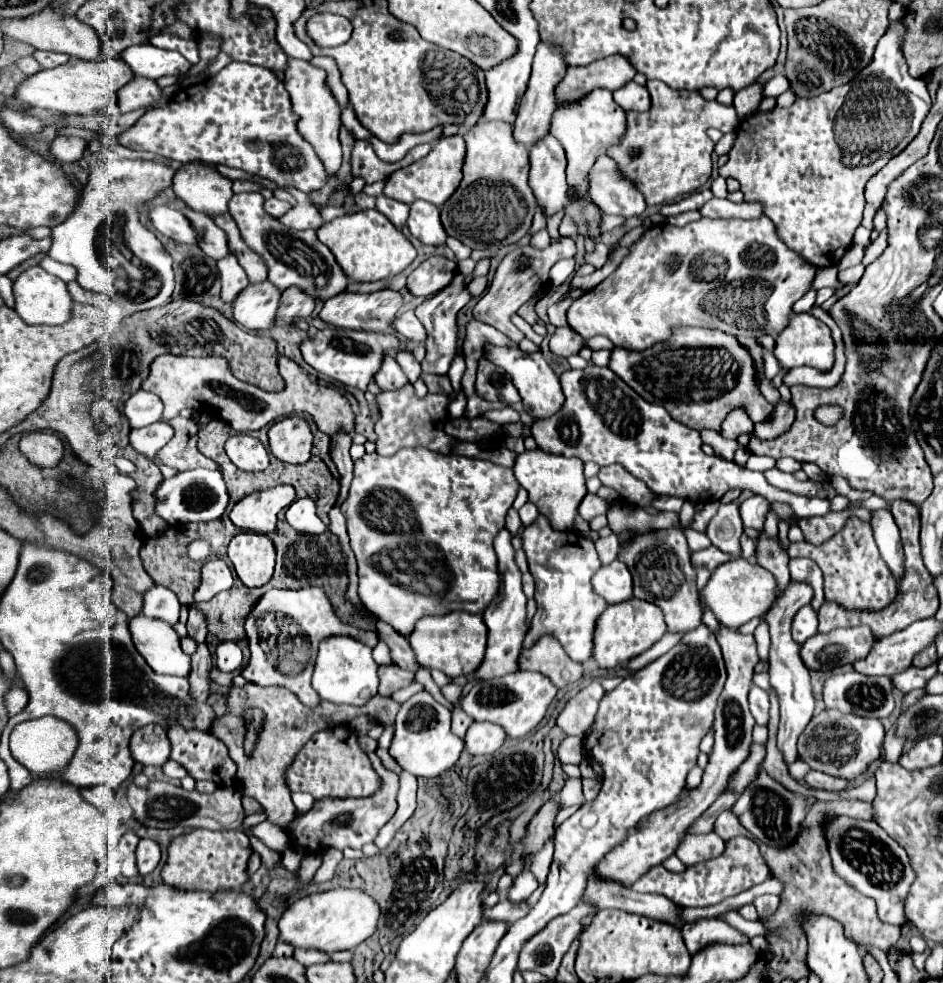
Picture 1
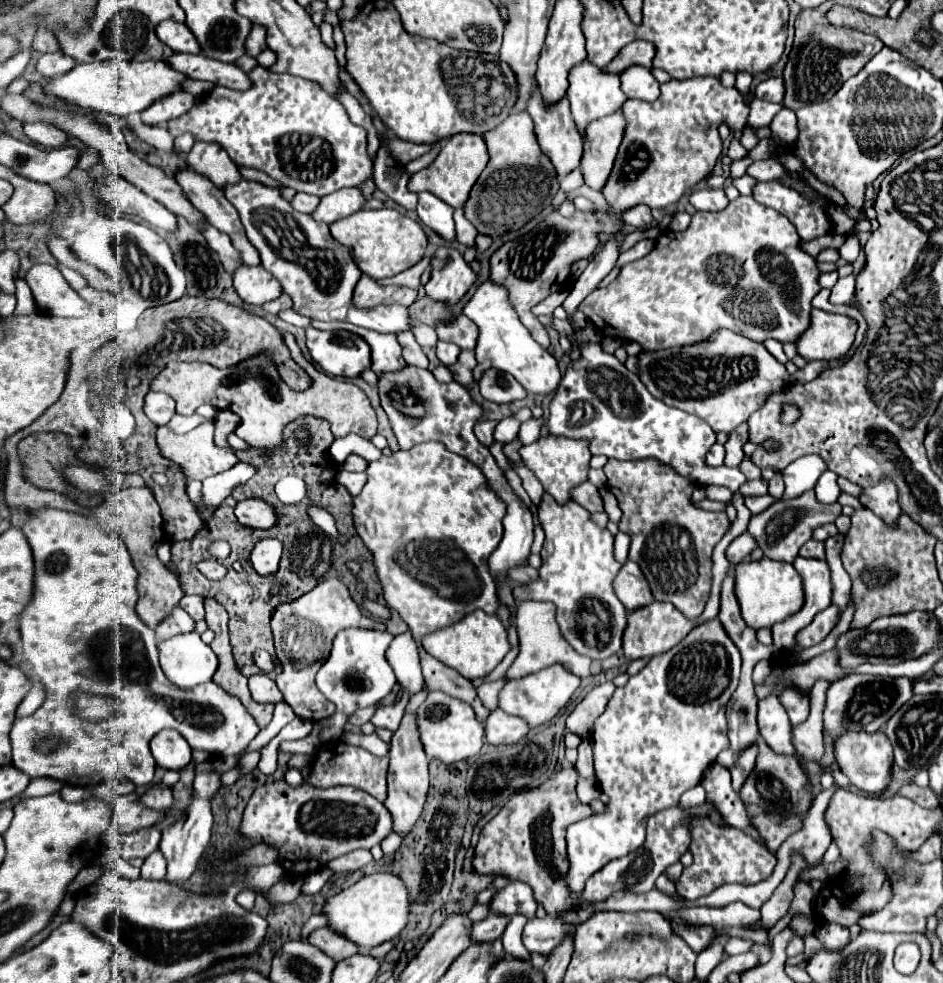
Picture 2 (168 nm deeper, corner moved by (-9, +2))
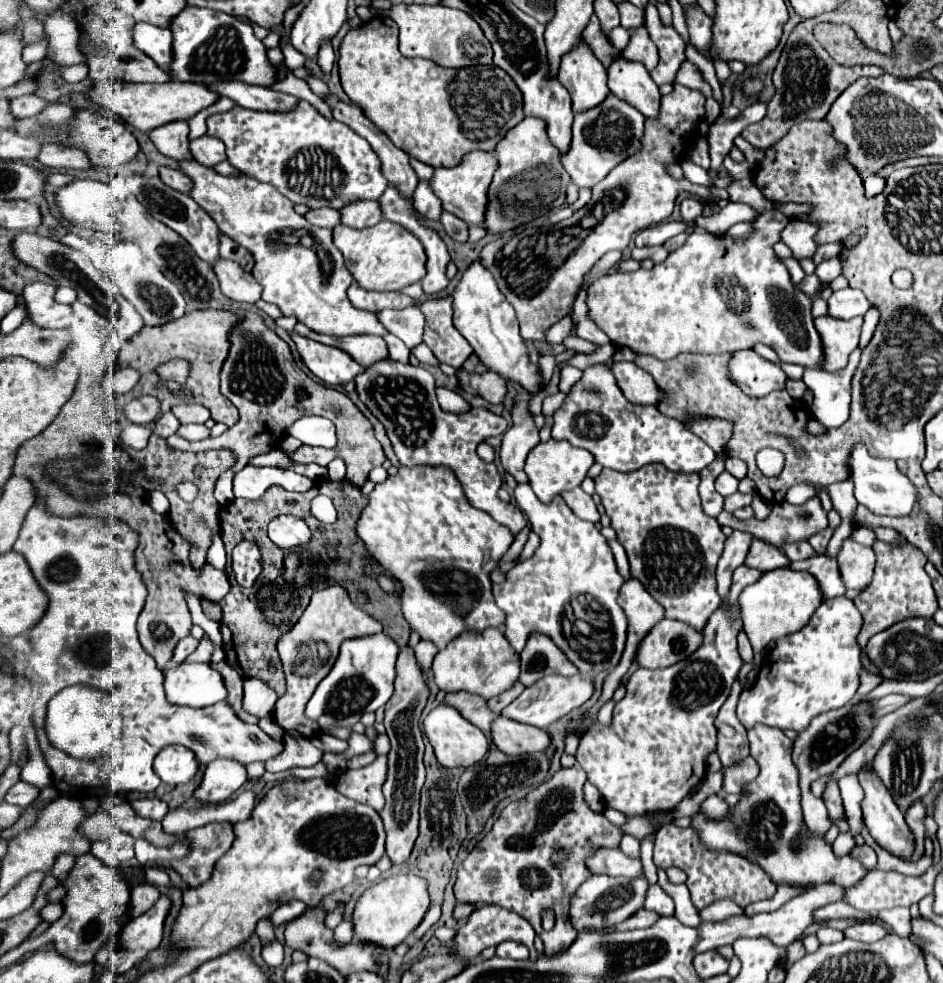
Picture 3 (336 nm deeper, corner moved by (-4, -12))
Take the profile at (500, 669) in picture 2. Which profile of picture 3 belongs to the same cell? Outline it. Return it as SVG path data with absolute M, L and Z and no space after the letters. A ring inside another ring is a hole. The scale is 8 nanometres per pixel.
M518 484L514 498L528 516L532 530L540 536L540 546L532 558L514 566L502 584L492 586L494 600L506 614L506 640L520 654L526 636L530 632L542 632L554 640L580 672L596 674L612 670L624 650L626 616L616 604L624 578L616 570L608 540L592 522L576 518L562 498L542 504L528 484ZM578 620L586 620L590 626L582 630L576 624Z

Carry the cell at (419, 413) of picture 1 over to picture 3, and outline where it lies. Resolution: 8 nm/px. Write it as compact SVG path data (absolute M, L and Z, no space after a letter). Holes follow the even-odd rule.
M382 360L370 366L364 374L358 374L354 382L360 400L384 424L402 466L450 466L472 506L488 512L514 536L526 528L526 516L522 514L522 510L498 498L498 490L502 486L498 468L494 464L486 464L476 454L476 446L480 442L506 432L508 424L502 416L496 416L486 408L470 408L462 414L442 410L434 394L434 376L416 362L400 364L394 360Z

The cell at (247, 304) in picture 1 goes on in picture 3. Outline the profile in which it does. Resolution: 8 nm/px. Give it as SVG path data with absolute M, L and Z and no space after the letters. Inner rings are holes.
M220 258L214 266L214 272L220 280L222 294L228 296L230 300L256 304L262 298L262 286L258 286L254 276L244 272L238 266L238 262L230 262L230 260Z

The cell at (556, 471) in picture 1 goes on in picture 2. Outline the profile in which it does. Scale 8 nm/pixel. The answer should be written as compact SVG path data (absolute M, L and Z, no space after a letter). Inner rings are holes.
M541 436L533 444L527 444L521 448L521 458L523 462L535 472L535 476L541 480L545 492L549 492L557 502L567 502L571 500L571 488L575 484L581 484L587 480L589 472L589 442L587 440L573 440L567 436Z

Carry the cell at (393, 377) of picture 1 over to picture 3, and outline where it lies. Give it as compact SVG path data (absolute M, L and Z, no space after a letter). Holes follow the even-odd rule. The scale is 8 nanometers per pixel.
M296 324L294 328L296 334L300 336L306 336L310 340L316 340L316 342L322 342L322 344L328 346L336 346L336 348L342 348L346 350L358 364L362 364L364 368L366 366L372 366L374 362L380 362L380 360L386 360L388 358L388 350L386 350L386 342L384 338L380 336L368 336L368 334L362 334L362 336L348 336L348 338L334 338L334 336L322 336L322 334L314 334L312 330L308 330L304 324Z

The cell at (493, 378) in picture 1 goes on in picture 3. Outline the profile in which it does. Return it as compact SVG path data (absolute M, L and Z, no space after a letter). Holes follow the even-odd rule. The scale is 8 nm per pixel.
M458 370L458 380L460 380L462 390L476 394L490 404L504 404L504 398L508 394L506 382L502 382L502 378L492 374L492 372L466 374L466 372Z

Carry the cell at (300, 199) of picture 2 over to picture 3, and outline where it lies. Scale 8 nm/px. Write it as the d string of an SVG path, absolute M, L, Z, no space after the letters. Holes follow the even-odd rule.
M328 207L308 210L304 218L306 218L310 224L322 226L322 228L334 228L334 226L340 222L338 210Z

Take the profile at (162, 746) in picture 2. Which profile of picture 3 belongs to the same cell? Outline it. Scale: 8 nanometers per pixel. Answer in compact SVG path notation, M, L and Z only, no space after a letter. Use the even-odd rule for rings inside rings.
M166 746L154 758L154 772L160 776L164 784L176 786L194 778L198 770L198 762L194 752L186 746Z

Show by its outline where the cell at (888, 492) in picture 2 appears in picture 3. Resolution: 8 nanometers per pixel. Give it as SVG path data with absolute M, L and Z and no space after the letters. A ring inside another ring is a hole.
M858 444L852 450L850 468L852 468L852 480L854 480L854 496L856 496L858 504L866 506L872 514L878 514L878 516L910 514L912 504L916 500L916 488L904 474L900 474L900 470L896 468L896 462L876 460L866 452L866 448L862 444Z

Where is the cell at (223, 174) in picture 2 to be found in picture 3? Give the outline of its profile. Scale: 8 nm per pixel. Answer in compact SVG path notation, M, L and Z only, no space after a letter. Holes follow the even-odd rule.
M202 136L198 140L192 140L190 152L198 164L208 166L208 168L214 168L218 162L226 160L224 144L218 138L210 138L210 136Z

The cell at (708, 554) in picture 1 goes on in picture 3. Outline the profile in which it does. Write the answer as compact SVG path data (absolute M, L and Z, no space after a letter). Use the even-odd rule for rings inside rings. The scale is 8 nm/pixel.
M754 540L750 544L750 554L746 556L746 566L754 566L760 572L768 572L774 568L784 568L790 564L790 560L784 556L782 550L762 542L762 540Z

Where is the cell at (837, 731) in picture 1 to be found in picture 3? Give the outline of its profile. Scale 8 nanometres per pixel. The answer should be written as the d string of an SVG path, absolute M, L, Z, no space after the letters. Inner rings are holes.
M866 766L860 768L858 772L858 780L860 780L860 786L864 790L864 800L862 800L862 814L864 814L864 824L868 826L872 838L884 848L888 850L890 854L894 856L900 856L900 858L906 858L914 852L914 838L904 822L904 814L902 810L898 808L898 804L894 802L894 798L890 798L890 792L886 790L886 786L882 786L882 782L878 782L878 774L876 770L866 770Z

